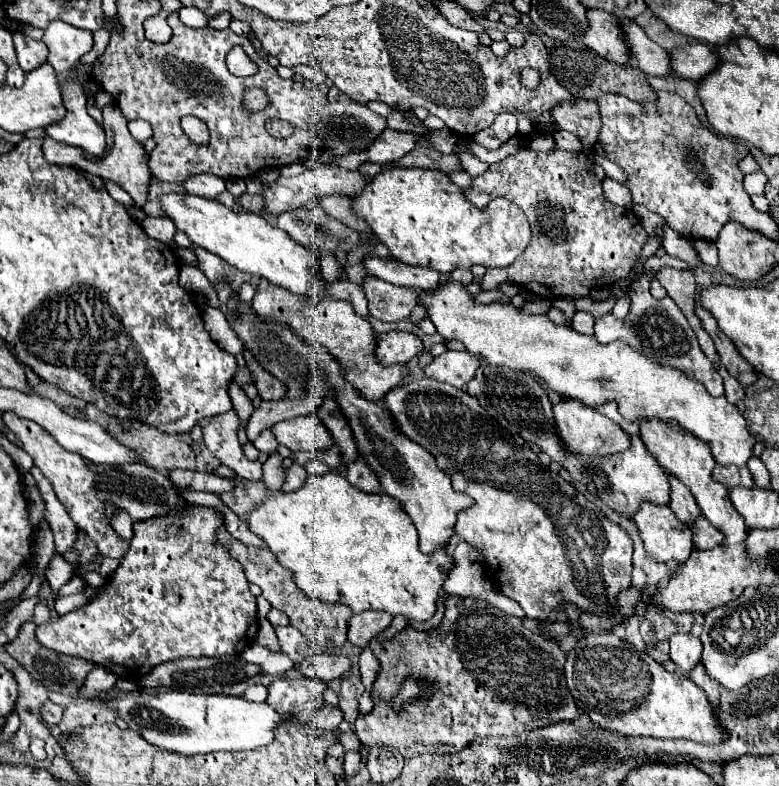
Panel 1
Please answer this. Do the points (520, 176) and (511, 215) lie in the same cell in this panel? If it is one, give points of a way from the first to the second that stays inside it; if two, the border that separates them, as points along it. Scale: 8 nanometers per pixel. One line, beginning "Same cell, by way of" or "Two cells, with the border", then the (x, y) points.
Two cells, with the border (473, 205), (484, 208), (492, 199), (503, 197), (520, 207), (531, 227), (531, 239), (522, 254)

